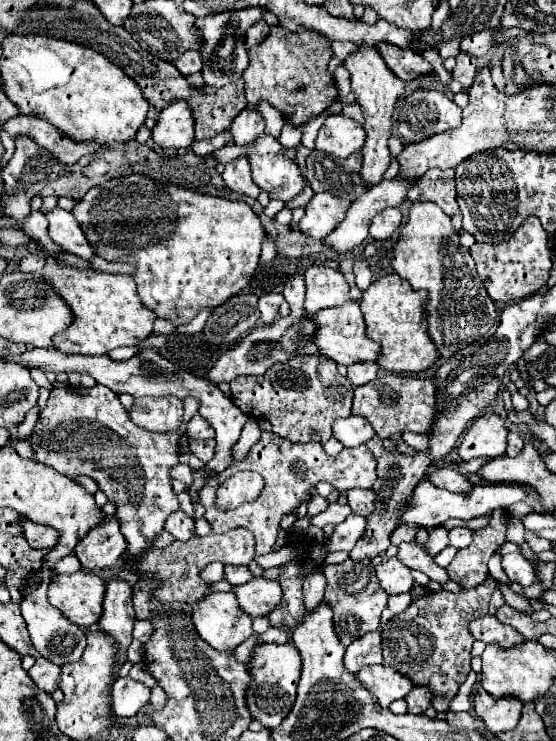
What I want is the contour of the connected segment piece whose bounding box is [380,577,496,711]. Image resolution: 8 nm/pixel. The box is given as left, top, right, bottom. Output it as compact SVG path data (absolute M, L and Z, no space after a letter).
M488 577L476 589L464 589L460 593L448 593L440 589L414 599L406 611L392 617L380 629L384 665L406 673L416 681L416 685L428 687L432 693L432 707L438 711L448 711L448 703L470 673L470 649L474 637L468 625L472 619L484 617L488 613L490 593L494 591L496 583L492 577Z

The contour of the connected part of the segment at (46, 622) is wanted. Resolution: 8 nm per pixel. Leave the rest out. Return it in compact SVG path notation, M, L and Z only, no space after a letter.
M42 581L38 585L38 589L34 589L32 593L28 593L24 599L22 599L22 617L28 625L28 631L30 631L30 637L32 637L32 643L34 643L34 649L48 661L52 661L54 665L64 665L64 663L72 663L72 661L78 661L82 657L82 651L86 647L86 635L82 631L82 627L74 625L72 621L68 621L62 611L54 609L50 603L48 603L48 597L46 597L46 591L48 591L48 581Z

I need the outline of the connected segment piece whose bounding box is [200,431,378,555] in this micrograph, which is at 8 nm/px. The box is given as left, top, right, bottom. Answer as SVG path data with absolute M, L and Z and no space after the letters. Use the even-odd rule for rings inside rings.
M270 431L270 433L262 433L260 441L250 449L250 453L246 455L246 459L240 465L234 465L234 467L226 469L224 473L210 477L210 481L206 483L206 489L202 489L200 503L206 509L204 517L212 525L214 533L226 533L228 529L244 527L254 535L254 539L258 543L258 555L266 555L274 549L282 515L298 509L298 505L306 499L310 487L316 487L316 483L320 483L320 481L328 481L332 487L336 487L344 493L350 487L370 489L376 479L378 479L376 477L376 459L366 445L358 445L352 449L344 447L336 457L330 457L324 453L320 443L298 445L298 443L290 443L282 437L276 437ZM246 469L258 471L260 475L264 475L264 479L266 479L264 491L260 493L258 499L254 499L250 503L242 503L240 507L236 507L232 511L220 511L216 507L216 491L222 485L222 479L234 475L236 471L246 471Z

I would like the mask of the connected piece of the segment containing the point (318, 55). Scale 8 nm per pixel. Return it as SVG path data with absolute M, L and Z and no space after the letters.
M280 25L270 27L268 37L250 49L248 57L250 65L242 75L246 101L254 105L266 99L294 125L304 125L304 121L318 117L338 99L336 79L328 71L332 45L314 29L300 27L298 31L288 31Z

